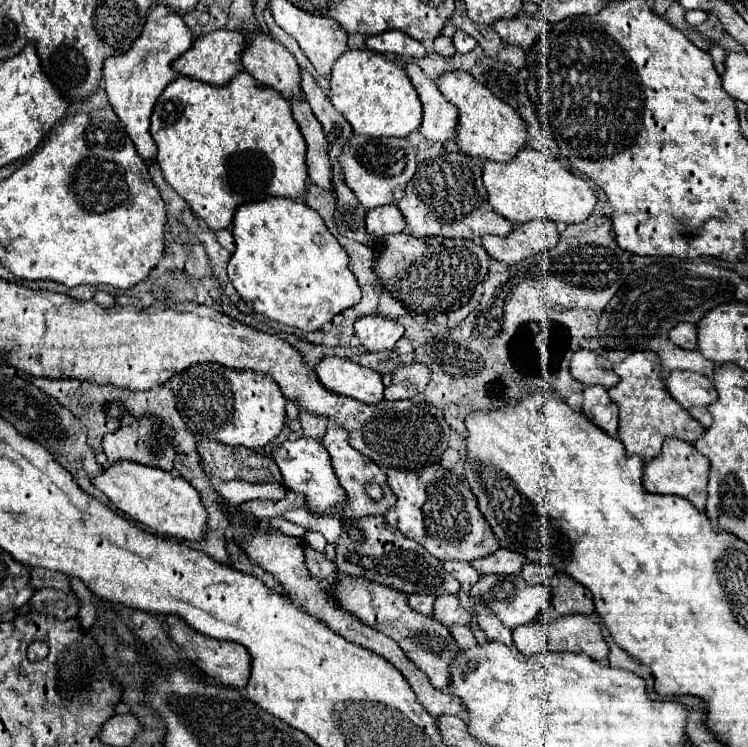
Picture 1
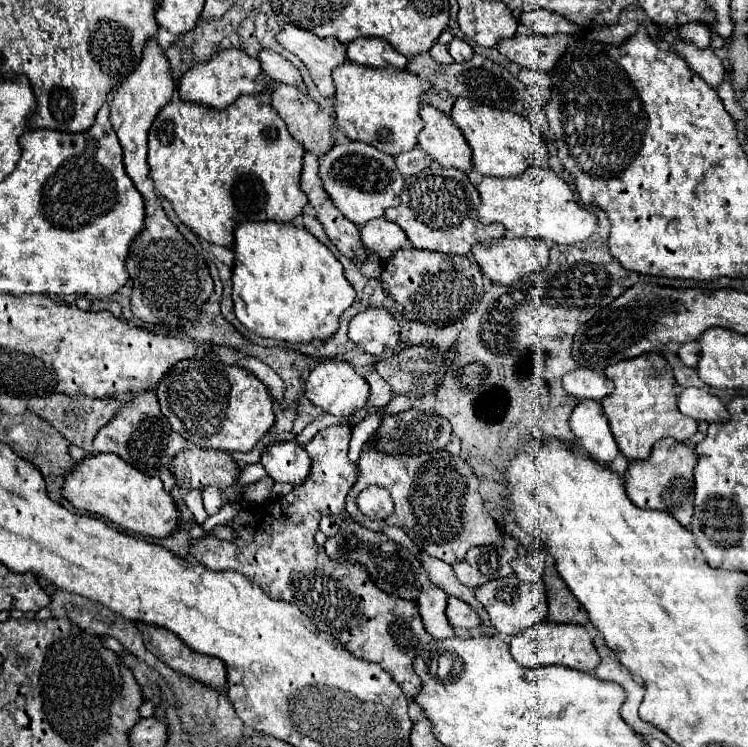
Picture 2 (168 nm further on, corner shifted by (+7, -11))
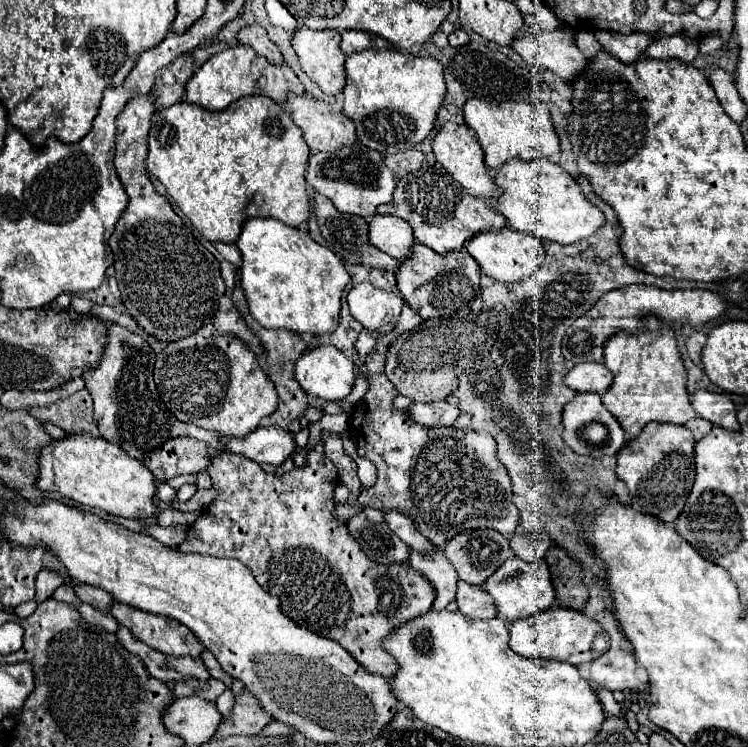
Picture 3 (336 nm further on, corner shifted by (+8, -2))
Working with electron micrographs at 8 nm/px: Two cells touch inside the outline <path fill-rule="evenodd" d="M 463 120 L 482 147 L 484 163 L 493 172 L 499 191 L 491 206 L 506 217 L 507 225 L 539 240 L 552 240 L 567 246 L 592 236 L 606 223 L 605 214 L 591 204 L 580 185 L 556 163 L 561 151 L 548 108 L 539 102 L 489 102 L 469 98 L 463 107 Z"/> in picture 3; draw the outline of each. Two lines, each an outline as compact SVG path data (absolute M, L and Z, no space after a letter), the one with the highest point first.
M469 98L463 107L463 120L473 131L482 147L484 163L495 172L511 158L535 160L546 158L557 160L561 151L548 108L539 102L501 101L489 102L480 98Z
M511 158L493 172L494 185L499 191L491 206L506 217L507 225L539 240L552 240L567 246L592 236L606 223L605 214L591 204L580 185L556 163L556 160Z

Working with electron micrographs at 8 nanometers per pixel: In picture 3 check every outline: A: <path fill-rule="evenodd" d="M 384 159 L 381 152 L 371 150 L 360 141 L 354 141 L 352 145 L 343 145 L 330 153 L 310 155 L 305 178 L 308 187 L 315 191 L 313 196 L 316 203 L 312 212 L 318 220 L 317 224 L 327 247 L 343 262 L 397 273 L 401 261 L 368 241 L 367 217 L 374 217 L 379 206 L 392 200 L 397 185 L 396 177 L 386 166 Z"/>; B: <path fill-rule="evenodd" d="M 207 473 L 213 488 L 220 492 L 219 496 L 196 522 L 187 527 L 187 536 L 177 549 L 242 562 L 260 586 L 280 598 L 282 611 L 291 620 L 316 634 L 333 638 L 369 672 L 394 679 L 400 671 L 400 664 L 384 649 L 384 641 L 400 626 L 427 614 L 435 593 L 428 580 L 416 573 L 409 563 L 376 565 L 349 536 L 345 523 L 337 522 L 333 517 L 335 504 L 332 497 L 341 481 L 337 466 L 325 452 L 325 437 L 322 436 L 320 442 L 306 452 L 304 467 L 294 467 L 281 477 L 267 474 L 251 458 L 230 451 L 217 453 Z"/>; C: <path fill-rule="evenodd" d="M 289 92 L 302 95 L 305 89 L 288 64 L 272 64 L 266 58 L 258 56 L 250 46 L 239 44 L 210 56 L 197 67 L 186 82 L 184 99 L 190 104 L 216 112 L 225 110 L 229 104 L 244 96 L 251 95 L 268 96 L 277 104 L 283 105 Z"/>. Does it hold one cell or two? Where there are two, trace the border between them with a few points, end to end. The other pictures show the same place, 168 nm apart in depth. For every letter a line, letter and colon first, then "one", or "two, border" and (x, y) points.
A: two, border (314, 192), (322, 193), (341, 212), (360, 215), (366, 219)
B: one
C: one

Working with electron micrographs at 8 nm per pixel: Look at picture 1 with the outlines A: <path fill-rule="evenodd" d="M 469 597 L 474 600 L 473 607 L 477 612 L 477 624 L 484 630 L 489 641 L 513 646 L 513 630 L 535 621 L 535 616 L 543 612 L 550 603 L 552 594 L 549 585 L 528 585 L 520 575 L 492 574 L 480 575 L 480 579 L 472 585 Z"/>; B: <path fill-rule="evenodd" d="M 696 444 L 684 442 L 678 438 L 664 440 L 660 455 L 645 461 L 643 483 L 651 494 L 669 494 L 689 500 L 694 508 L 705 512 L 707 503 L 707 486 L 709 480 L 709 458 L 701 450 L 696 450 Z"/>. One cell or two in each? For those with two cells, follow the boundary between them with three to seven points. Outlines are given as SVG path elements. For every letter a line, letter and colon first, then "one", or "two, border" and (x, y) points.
A: two, border (474, 600), (484, 604), (512, 630)
B: one

